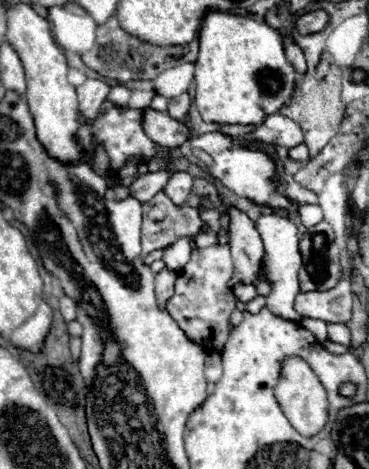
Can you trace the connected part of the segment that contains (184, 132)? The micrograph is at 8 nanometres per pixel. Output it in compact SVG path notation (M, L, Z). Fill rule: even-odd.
M152 108L144 110L144 130L162 148L178 148L190 138L190 128L184 122Z

